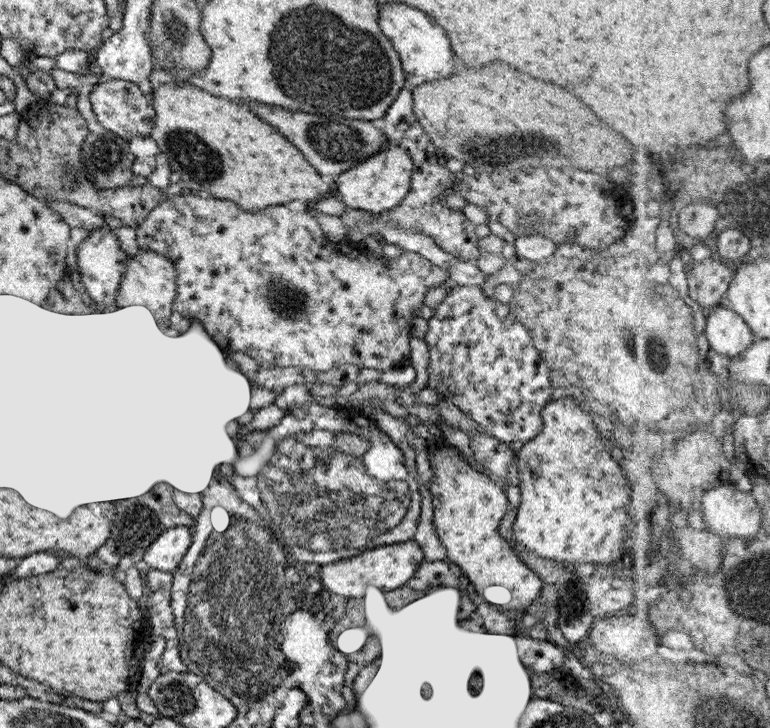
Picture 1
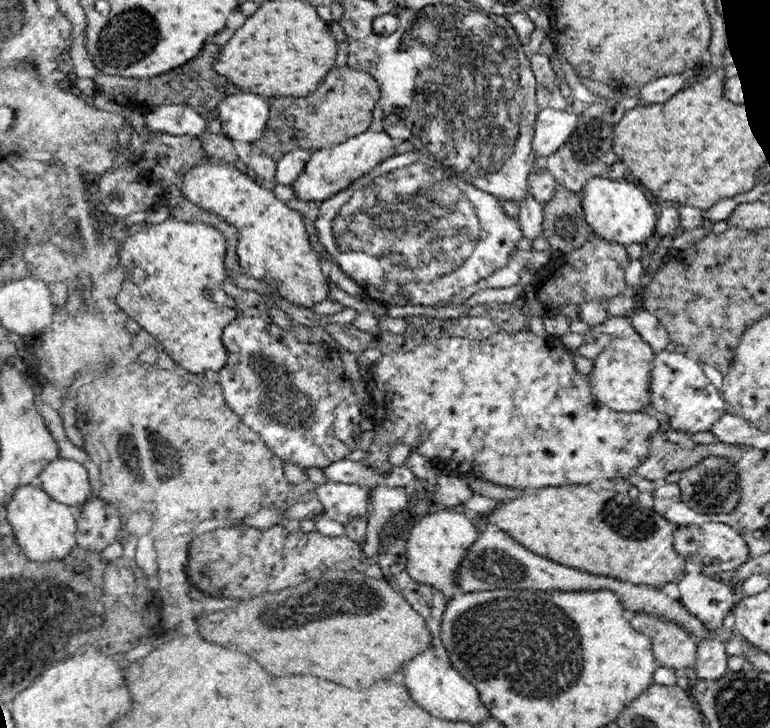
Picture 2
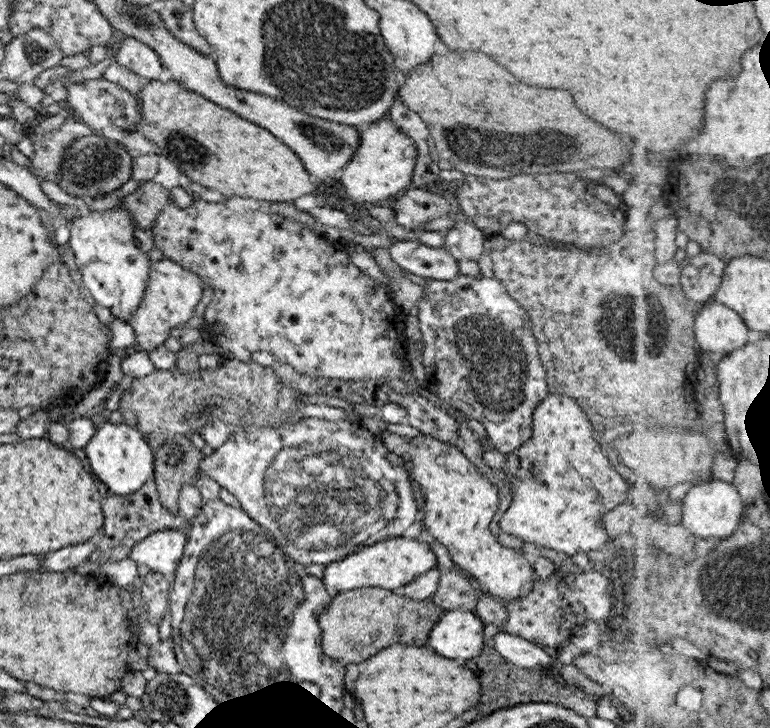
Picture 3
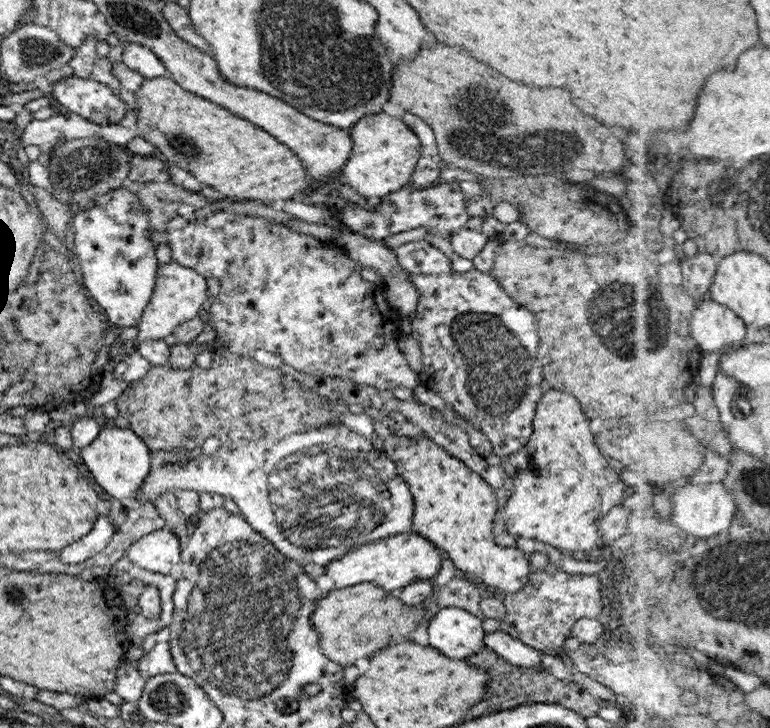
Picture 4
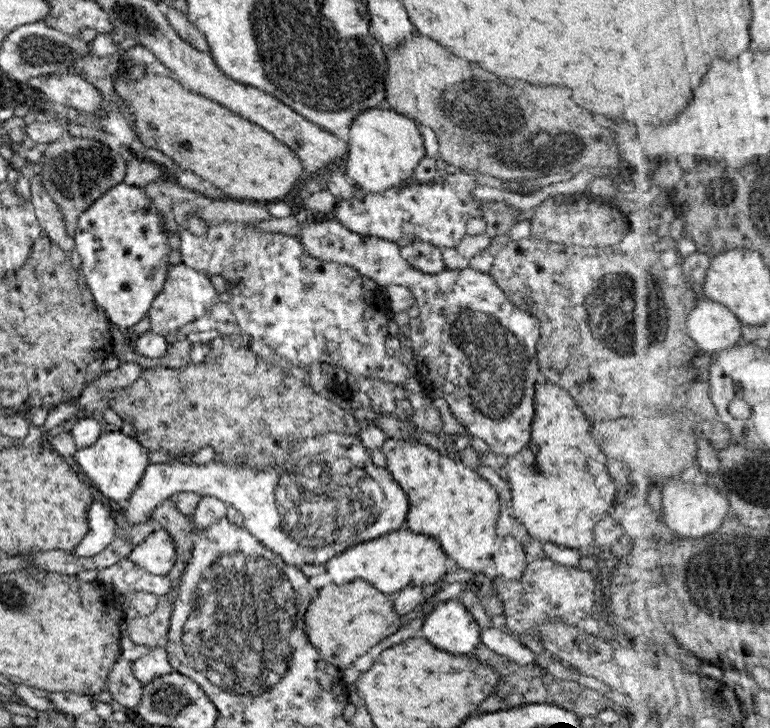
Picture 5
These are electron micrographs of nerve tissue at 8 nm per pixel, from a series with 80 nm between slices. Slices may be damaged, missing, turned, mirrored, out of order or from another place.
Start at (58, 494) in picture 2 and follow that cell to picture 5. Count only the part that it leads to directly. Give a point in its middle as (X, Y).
(712, 325)

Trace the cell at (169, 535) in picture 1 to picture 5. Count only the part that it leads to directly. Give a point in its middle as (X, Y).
(155, 554)

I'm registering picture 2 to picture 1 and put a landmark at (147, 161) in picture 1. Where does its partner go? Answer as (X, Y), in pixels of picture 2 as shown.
(666, 501)

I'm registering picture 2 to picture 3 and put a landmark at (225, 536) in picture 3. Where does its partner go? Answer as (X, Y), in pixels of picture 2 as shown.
(497, 158)

